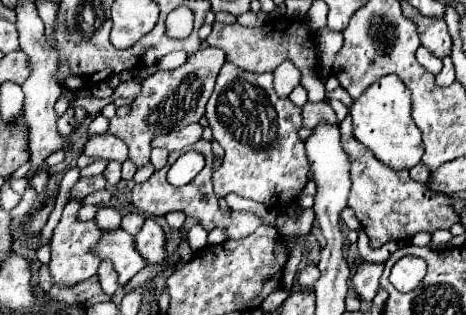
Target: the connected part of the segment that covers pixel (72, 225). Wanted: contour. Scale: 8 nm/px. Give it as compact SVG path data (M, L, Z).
M69 201L69 205L65 205L63 217L61 217L59 225L55 227L55 233L51 239L49 273L51 273L53 285L61 285L61 287L77 285L77 283L93 277L99 269L97 257L93 257L93 253L89 253L89 249L93 249L93 245L97 245L103 231L97 227L95 221L79 221L77 211L79 211L77 201Z

